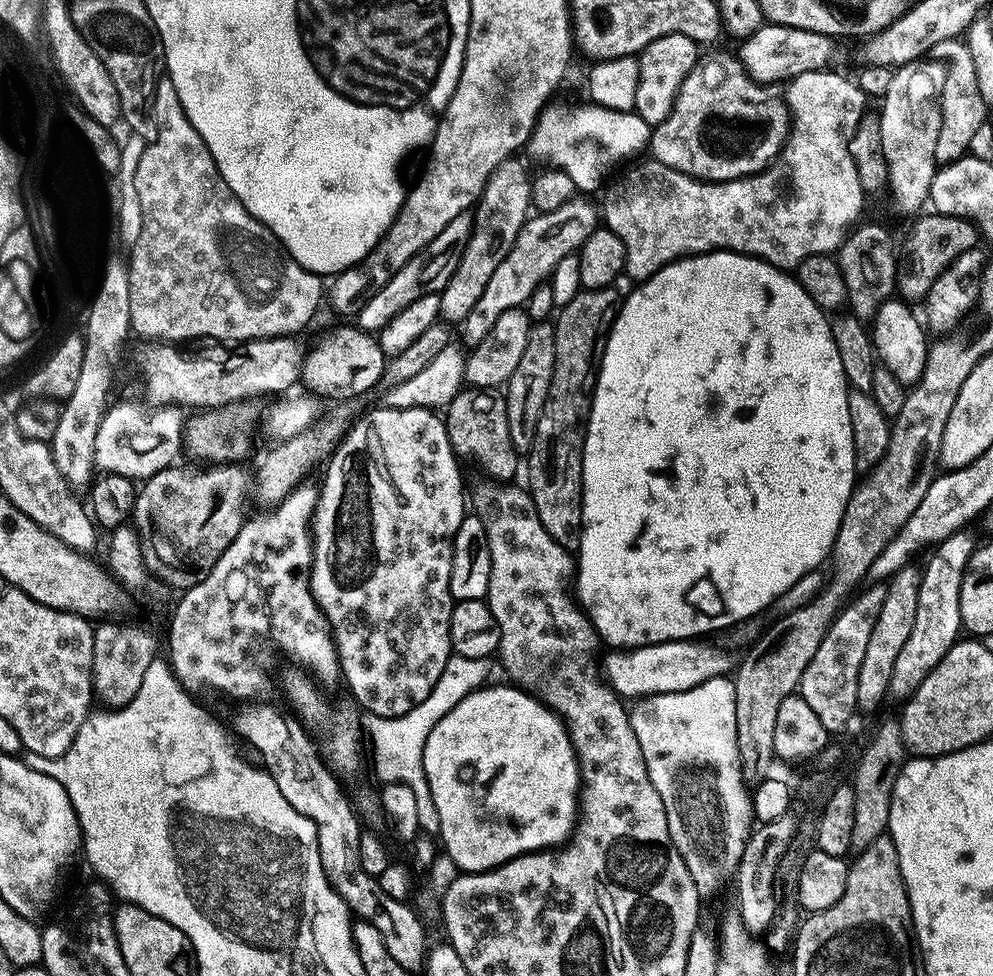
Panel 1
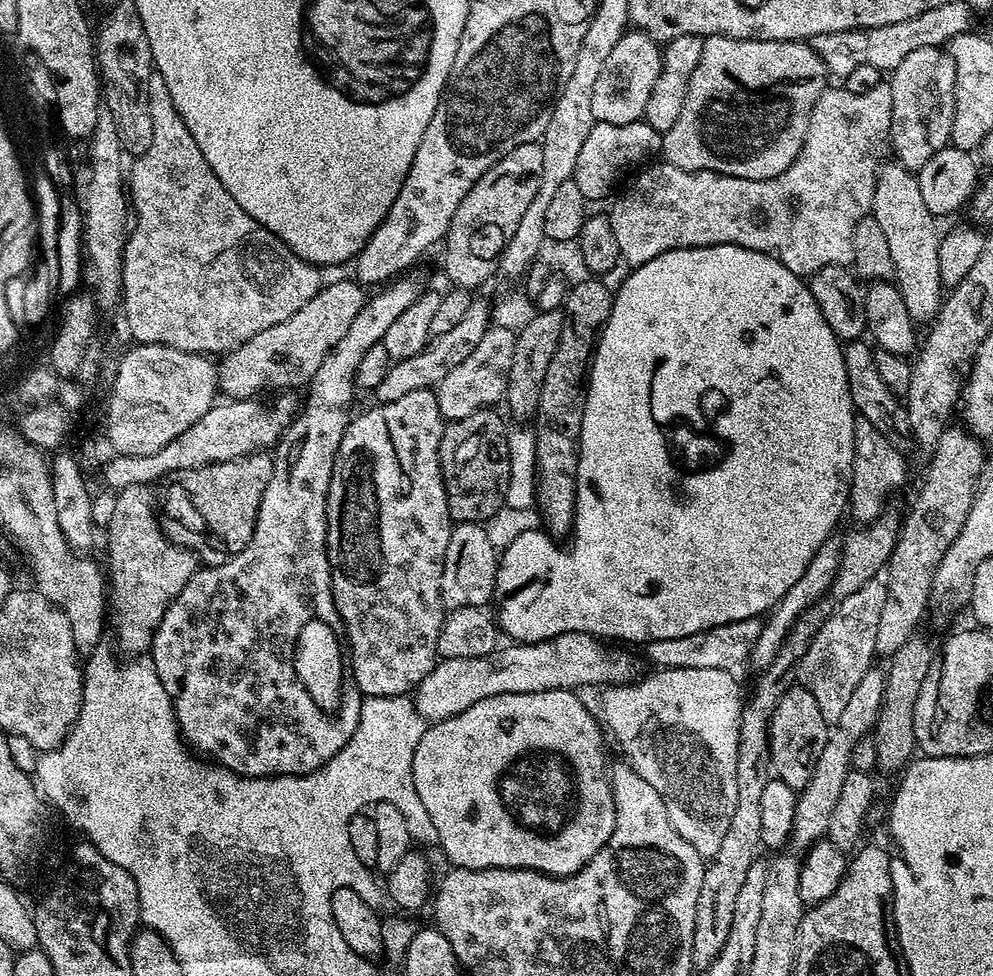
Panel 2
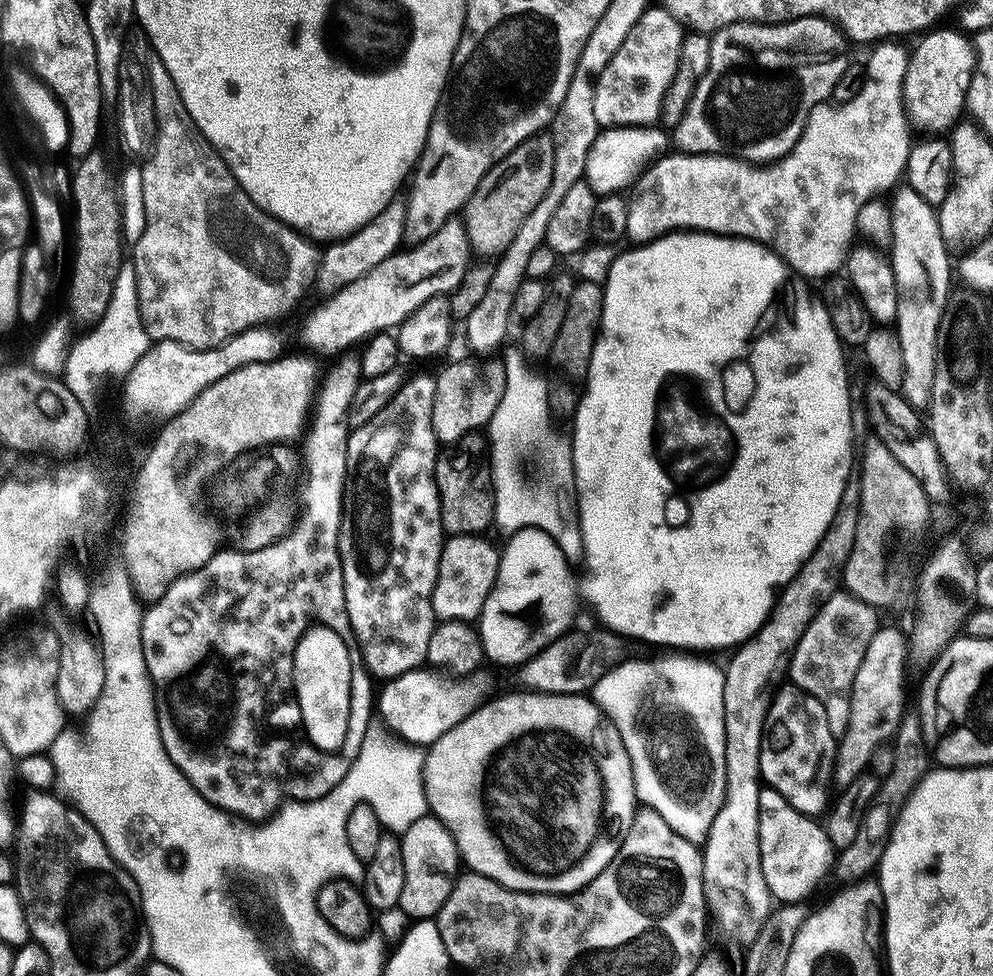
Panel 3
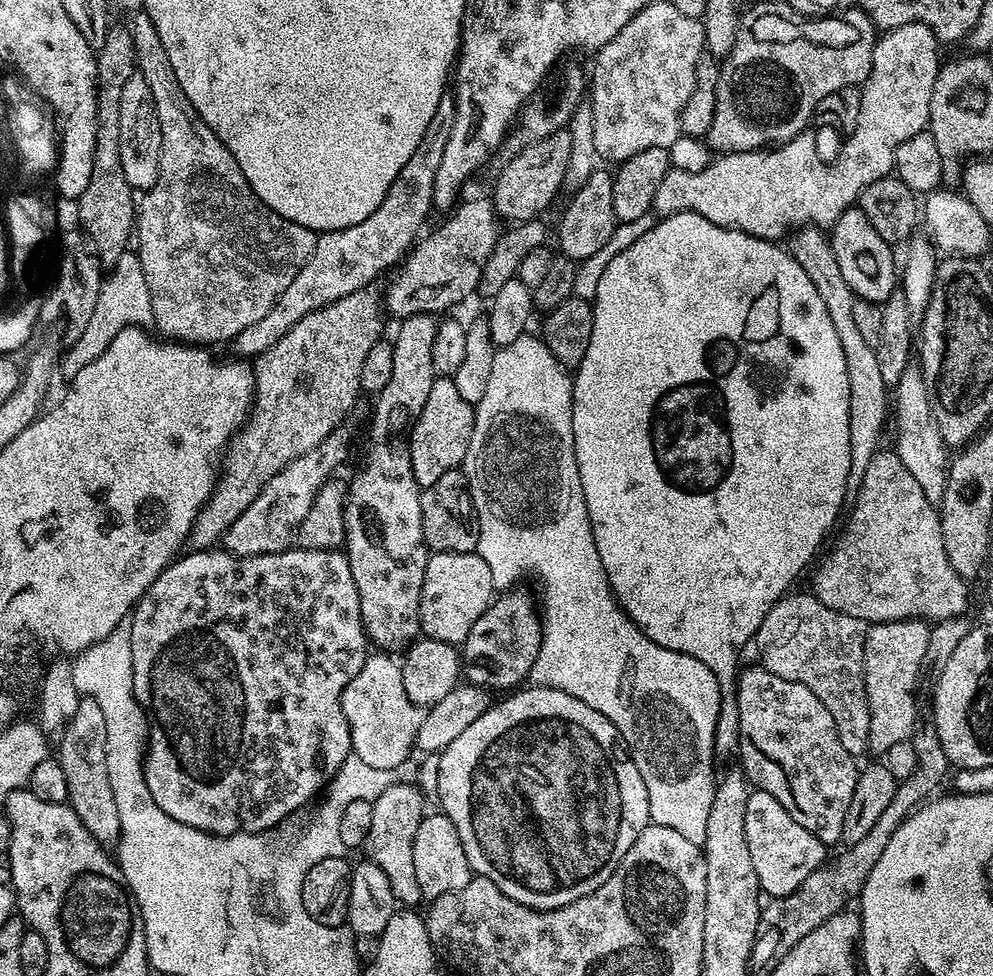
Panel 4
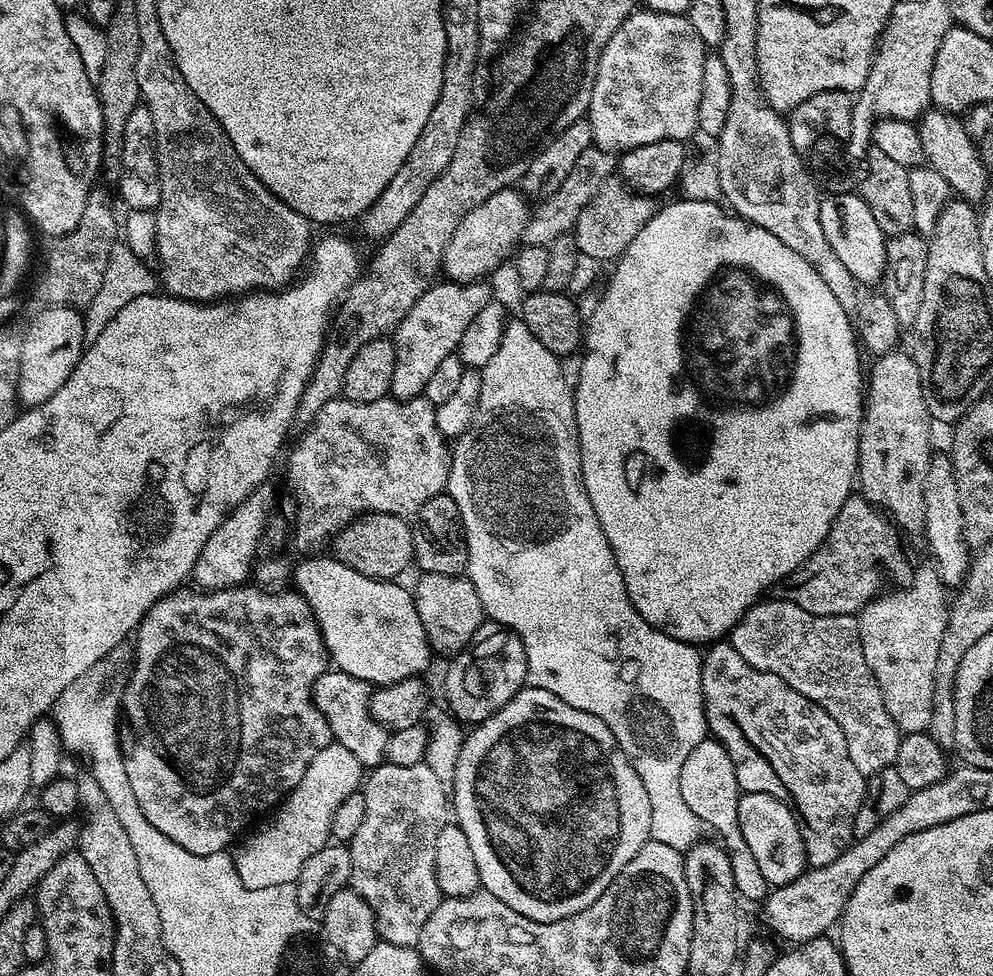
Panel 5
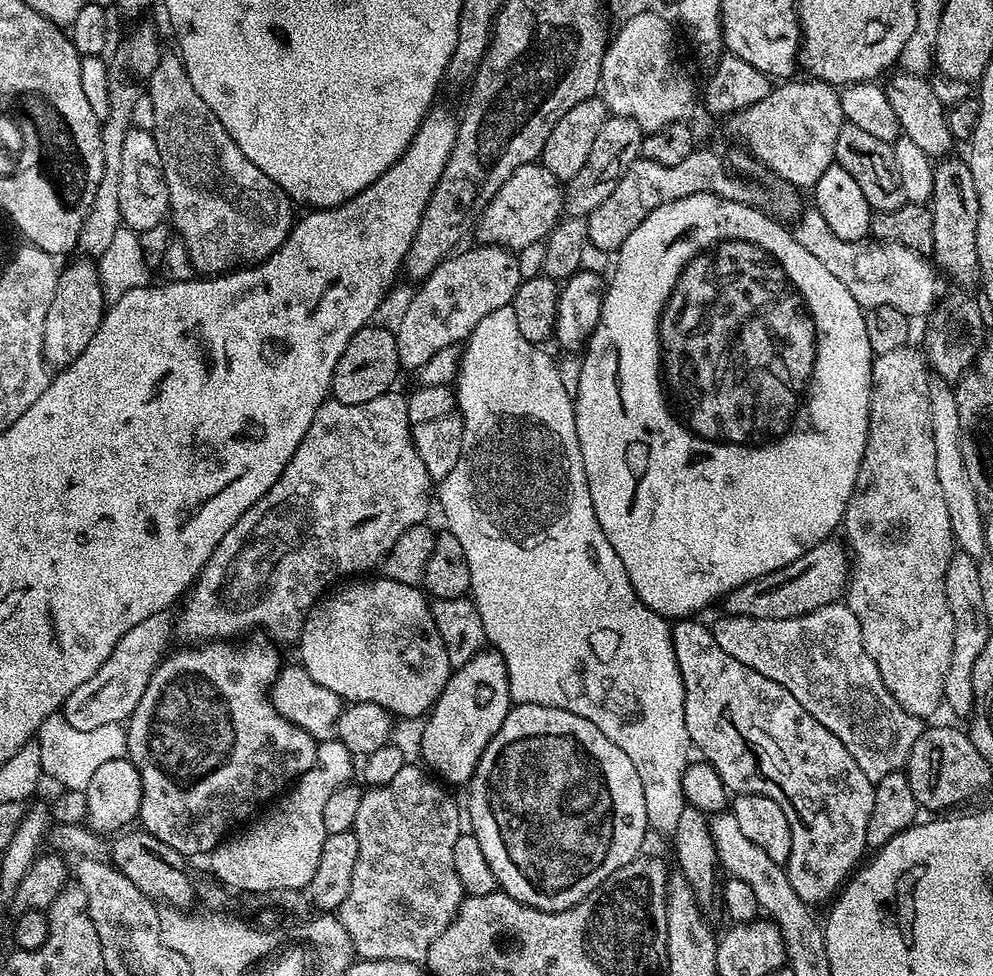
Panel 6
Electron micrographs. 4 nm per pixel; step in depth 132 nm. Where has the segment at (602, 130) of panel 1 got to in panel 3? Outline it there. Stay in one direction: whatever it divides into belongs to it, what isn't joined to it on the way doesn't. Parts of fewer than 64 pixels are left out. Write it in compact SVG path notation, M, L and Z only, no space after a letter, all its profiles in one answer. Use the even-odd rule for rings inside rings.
M658 126L605 129L596 137L594 146L590 148L584 179L596 191L597 197L623 193L631 189L636 180L644 175L645 167L651 164L654 158L669 149L668 144L670 146L669 133Z

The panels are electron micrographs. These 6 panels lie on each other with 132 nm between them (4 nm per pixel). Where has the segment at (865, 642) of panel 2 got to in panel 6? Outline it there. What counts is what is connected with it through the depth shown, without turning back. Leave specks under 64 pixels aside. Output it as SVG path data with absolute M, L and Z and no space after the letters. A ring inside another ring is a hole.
M837 602L830 606L822 606L805 616L798 618L762 618L755 620L749 616L721 615L721 620L711 621L710 627L714 642L730 654L730 658L738 658L742 666L750 666L750 670L758 670L762 678L770 678L778 682L798 702L802 702L811 716L862 766L862 770L873 782L882 779L886 774L899 772L907 765L910 750L914 750L914 742L918 742L922 731L921 717L911 716L902 705L886 690L886 682L882 682L882 674L878 674L878 666L870 654L866 654L866 646L862 642L862 630L858 626L858 618L848 609L847 603Z

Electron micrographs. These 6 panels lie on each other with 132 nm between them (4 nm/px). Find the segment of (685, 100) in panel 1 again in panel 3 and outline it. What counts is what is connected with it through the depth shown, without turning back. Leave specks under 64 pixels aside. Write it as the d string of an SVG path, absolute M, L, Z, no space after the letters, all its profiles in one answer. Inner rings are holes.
M789 20L787 24L731 24L711 33L710 66L696 83L692 101L679 126L674 144L689 156L735 156L750 164L781 160L798 142L810 114L831 97L834 86L850 67L850 41L831 22Z

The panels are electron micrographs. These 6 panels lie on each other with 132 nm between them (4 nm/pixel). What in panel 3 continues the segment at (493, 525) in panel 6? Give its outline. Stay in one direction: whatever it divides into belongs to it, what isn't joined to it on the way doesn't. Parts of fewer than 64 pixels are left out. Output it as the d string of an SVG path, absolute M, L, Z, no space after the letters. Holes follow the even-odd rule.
M523 351L508 352L504 356L504 380L500 389L500 401L494 410L494 414L489 418L486 425L488 432L488 444L486 440L486 471L490 477L490 488L492 493L492 515L494 517L495 527L501 528L504 534L518 532L523 528L536 528L540 532L545 532L549 538L560 548L560 553L569 558L580 558L584 554L584 543L580 533L580 513L576 507L576 475L574 474L574 462L572 461L572 442L556 429L556 424L552 421L552 412L554 405L550 399L549 381L544 381L534 369L531 368L529 357L525 356ZM656 656L653 660L624 660L613 668L611 665L590 689L591 699L612 719L618 734L622 734L626 754L630 754L637 801L662 814L670 830L697 846L703 845L726 790L723 685L723 671L708 660L696 656Z

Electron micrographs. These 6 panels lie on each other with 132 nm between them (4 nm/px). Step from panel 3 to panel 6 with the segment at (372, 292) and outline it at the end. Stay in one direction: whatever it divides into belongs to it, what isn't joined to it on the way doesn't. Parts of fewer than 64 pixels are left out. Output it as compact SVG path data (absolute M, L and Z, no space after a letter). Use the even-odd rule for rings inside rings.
M537 162L518 166L518 170L506 178L498 194L494 194L492 201L479 213L474 224L475 239L481 244L496 244L500 248L519 250L522 246L538 244L547 238L563 212L564 194L561 185L552 179L544 165Z

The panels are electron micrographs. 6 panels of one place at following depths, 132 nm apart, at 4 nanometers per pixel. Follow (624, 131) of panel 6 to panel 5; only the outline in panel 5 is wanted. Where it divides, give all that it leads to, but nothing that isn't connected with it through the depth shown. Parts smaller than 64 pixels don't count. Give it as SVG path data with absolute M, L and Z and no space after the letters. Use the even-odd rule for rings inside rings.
M595 146L582 150L578 162L574 162L570 174L566 174L562 186L558 186L558 190L554 190L554 194L543 197L537 203L540 204L537 208L535 205L531 209L524 231L523 243L547 246L554 242L554 238L569 235L575 229L578 214L582 214L582 210L586 210L586 202L590 202L590 198L594 198L594 194L598 194L600 187L614 175L617 168L617 153L607 152Z

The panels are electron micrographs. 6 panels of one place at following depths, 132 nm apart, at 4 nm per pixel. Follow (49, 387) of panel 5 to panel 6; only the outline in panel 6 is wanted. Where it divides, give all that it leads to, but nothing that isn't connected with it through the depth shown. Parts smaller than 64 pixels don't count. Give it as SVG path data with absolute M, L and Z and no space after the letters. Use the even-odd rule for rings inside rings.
M79 259L59 269L56 293L46 314L46 330L42 334L42 342L44 358L52 366L74 362L74 358L78 358L78 354L82 354L82 350L90 346L90 338L98 334L98 326L106 311L99 267L91 259Z

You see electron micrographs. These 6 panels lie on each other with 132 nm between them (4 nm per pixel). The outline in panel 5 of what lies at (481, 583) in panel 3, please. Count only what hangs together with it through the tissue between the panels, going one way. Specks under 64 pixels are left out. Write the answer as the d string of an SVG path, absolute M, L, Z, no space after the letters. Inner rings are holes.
M425 572L417 577L416 588L413 587L411 593L418 610L418 618L422 618L422 630L426 630L428 644L437 657L454 657L472 641L480 625L485 623L482 598L478 598L478 590L464 574L451 576Z

